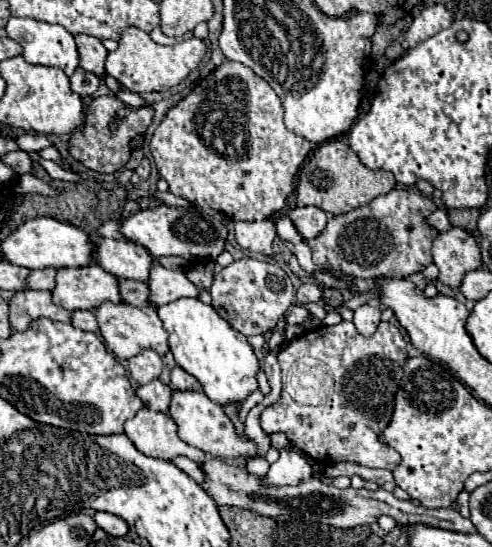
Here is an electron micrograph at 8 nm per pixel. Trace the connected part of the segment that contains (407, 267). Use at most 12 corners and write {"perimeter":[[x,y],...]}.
{"perimeter":[[394,187],[306,243],[320,269],[410,277],[432,263],[430,197]]}

